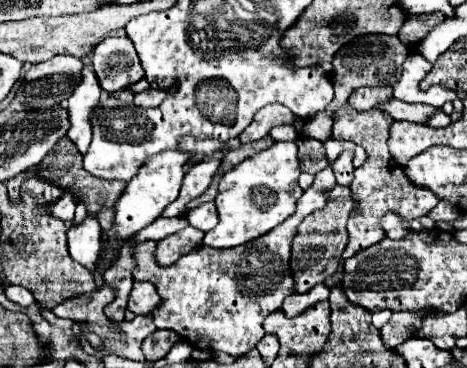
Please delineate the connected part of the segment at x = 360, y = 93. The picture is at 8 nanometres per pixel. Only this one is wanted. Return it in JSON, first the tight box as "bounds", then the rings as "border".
{"bounds":[348,87,392,111],"border":[[[360,87],[350,95],[348,105],[358,111],[366,111],[372,109],[378,101],[386,101],[390,97],[392,97],[390,87]]]}

